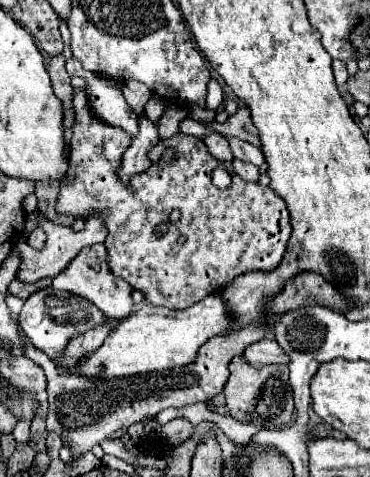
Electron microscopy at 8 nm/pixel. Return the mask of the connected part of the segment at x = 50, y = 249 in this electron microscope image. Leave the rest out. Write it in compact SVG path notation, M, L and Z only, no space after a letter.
M94 213L92 217L86 219L86 227L82 231L74 231L72 227L60 227L60 225L54 225L50 221L46 221L42 215L40 215L40 227L46 231L48 235L48 241L44 245L42 251L34 251L30 249L26 240L21 237L16 245L17 250L20 252L20 255L24 257L24 263L18 271L18 279L22 281L38 281L38 279L44 279L44 277L56 277L62 269L66 269L66 265L80 253L80 249L88 247L88 245L94 245L94 243L104 243L106 241L106 235L108 235L108 229L100 217L100 213Z

